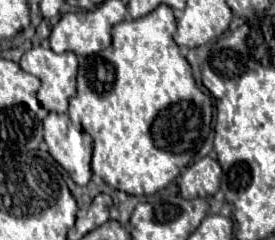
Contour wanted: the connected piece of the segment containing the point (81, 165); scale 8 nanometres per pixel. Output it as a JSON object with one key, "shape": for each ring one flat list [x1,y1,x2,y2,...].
{"shape":[[48,114,44,118,44,140,50,156,70,174,78,186,86,186,92,178,92,138,74,128,66,114]]}

